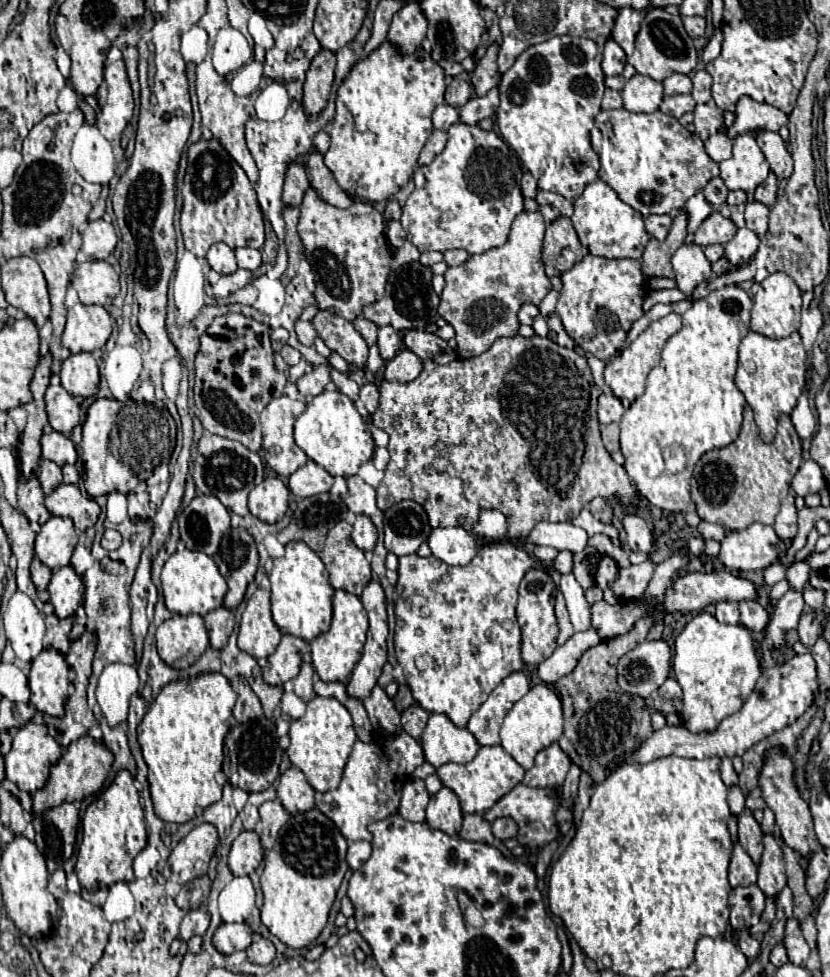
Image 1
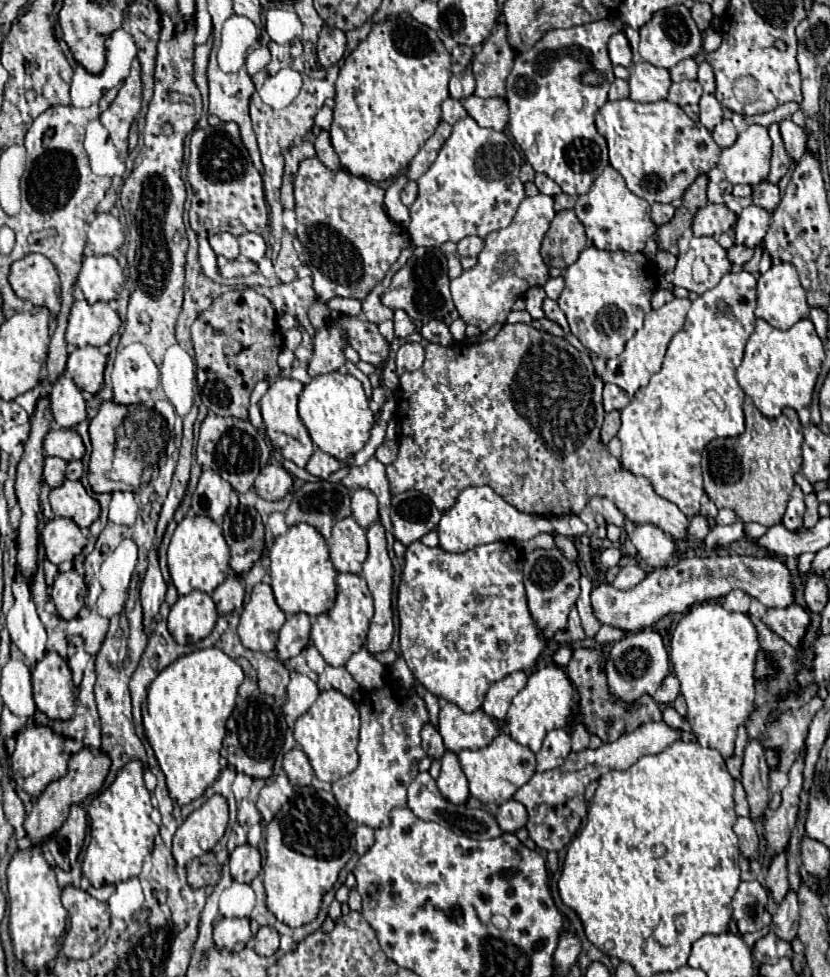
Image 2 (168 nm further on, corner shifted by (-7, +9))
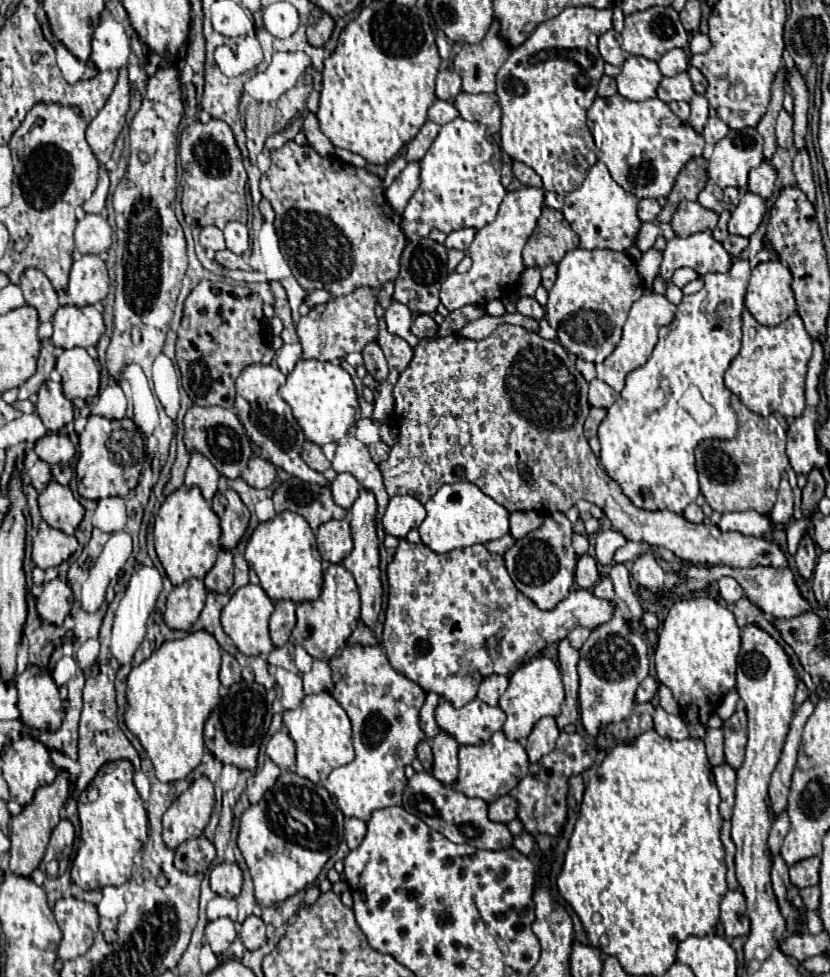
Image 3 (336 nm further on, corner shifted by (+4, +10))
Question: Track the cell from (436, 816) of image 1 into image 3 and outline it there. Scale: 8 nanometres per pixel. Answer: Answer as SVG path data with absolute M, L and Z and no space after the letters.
M439 732L431 740L431 748L433 748L431 776L445 786L453 786L455 780L457 780L457 750L459 750L459 744L453 740L453 736L445 736L443 732Z

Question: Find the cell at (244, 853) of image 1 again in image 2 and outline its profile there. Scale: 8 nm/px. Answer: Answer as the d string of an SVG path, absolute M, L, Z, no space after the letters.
M244 843L230 853L230 875L234 881L250 883L260 873L260 853L256 847Z

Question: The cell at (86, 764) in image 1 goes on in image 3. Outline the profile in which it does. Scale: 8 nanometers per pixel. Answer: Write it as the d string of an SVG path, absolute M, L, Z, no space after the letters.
M61 770L55 778L55 782L51 784L45 784L41 786L37 792L35 792L35 798L23 806L21 814L13 816L11 818L11 860L9 860L9 868L11 872L15 874L21 874L21 876L31 876L31 872L39 866L43 854L45 854L45 848L47 848L47 842L49 842L49 836L51 836L51 830L57 826L59 822L59 812L65 804L65 800L69 798L69 792L71 792L71 776L67 770Z

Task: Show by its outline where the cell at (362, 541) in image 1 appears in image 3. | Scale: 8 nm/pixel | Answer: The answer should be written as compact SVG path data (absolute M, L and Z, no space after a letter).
M337 474L337 478L333 480L331 484L331 492L333 492L333 500L345 508L345 510L351 510L353 502L357 500L359 496L359 482L351 476L351 474Z

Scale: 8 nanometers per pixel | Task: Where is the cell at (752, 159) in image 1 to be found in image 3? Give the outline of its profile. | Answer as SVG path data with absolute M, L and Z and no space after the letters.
M755 128L731 130L721 144L715 146L707 164L709 178L719 186L747 186L747 174L763 162L763 144Z

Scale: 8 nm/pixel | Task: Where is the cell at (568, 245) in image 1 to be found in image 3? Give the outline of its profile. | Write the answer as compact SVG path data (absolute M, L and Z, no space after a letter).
M543 208L537 228L523 248L523 262L525 266L535 268L559 264L569 250L575 250L578 246L579 236L571 230L565 216L559 210Z

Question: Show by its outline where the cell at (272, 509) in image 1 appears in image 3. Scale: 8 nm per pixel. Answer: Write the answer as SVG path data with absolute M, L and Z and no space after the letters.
M261 456L251 458L247 470L241 474L241 478L253 488L269 488L275 482L275 476L277 476L275 466Z

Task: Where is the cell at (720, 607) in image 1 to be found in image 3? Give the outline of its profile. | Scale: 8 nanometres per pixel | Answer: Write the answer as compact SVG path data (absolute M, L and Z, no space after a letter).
M729 576L721 578L717 582L717 586L719 586L719 596L721 596L721 600L725 604L735 604L735 602L739 602L743 598L743 588L737 584L737 580L733 580Z

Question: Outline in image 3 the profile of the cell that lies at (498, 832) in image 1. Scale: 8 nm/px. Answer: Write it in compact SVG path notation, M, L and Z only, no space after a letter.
M507 794L489 804L489 820L509 824L515 818L517 818L517 800L513 800L513 796Z

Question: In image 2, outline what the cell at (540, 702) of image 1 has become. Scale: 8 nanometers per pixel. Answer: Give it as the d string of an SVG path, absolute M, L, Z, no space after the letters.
M550 665L550 667L534 671L528 677L526 687L512 699L512 705L506 715L508 717L508 735L514 741L518 741L520 745L524 745L536 753L542 747L542 741L548 731L566 725L568 715L572 711L572 697L574 697L574 687L562 667Z

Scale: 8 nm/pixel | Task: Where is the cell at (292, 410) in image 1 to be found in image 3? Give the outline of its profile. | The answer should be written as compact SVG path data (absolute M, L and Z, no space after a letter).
M255 364L255 366L245 368L245 372L241 372L241 376L237 378L235 408L239 410L239 418L241 418L247 434L249 434L249 438L261 448L263 456L267 456L275 466L283 468L291 476L297 476L305 482L329 486L327 480L319 472L311 470L301 460L301 446L305 442L303 430L299 428L297 420L293 418L287 402L279 396L279 388L281 388L281 384L285 384L285 380L287 378L281 374L281 370L273 368L273 366Z

